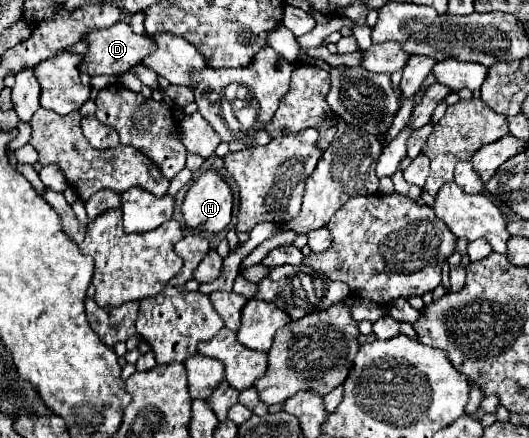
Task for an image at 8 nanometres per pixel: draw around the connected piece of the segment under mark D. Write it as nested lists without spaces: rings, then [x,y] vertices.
[[[115,23],[109,29],[93,29],[87,31],[83,41],[87,43],[87,53],[83,61],[79,63],[79,71],[87,75],[123,75],[129,71],[133,65],[141,63],[145,55],[149,55],[155,47],[153,39],[147,35],[135,35],[127,23]]]

